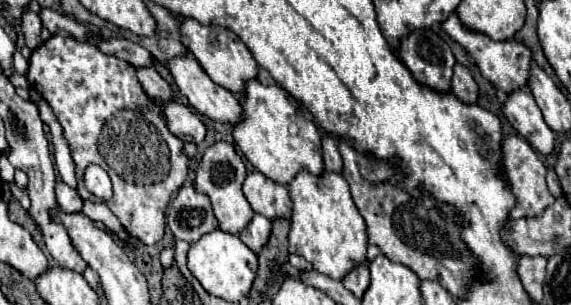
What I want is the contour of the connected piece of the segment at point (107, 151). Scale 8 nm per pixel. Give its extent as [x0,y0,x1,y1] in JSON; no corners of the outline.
[27,36,189,244]

